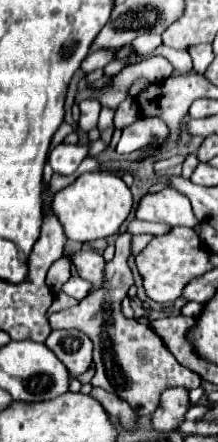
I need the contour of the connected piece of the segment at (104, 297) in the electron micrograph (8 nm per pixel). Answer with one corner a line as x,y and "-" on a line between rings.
123,232
117,236
115,256
105,266
105,284
97,292
83,298
77,306
53,314
49,318
49,324
53,330
77,328
85,332
93,340
93,386
101,386
107,392
113,392
119,398
127,400
139,416
151,416
159,406
163,390
173,386
199,388
201,378
193,370
187,370
185,366
175,362
175,356
167,350
167,346
163,346
163,340
149,326
121,314
119,302
133,286
133,274
127,264
131,256
131,238
131,232

